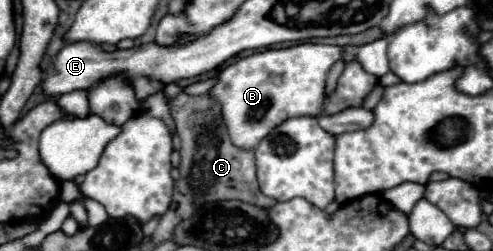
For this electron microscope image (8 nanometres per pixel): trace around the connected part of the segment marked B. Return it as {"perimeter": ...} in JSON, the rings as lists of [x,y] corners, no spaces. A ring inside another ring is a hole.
{"perimeter":[[[298,44],[240,58],[220,70],[212,94],[222,102],[222,118],[238,148],[254,148],[276,126],[294,116],[318,116],[324,104],[324,84],[334,62],[342,60],[344,46]]]}

